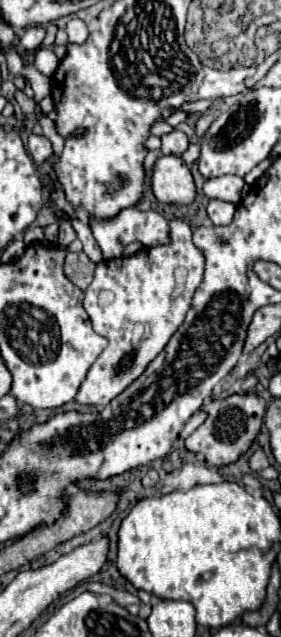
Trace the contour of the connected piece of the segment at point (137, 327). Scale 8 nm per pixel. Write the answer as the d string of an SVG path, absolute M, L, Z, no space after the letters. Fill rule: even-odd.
M181 219L171 221L169 245L145 247L133 257L97 265L95 277L85 291L83 307L93 323L93 331L103 335L109 345L87 371L77 391L77 403L103 409L145 371L163 351L179 323L183 323L193 293L203 281L203 269L203 253L191 241L191 227Z

